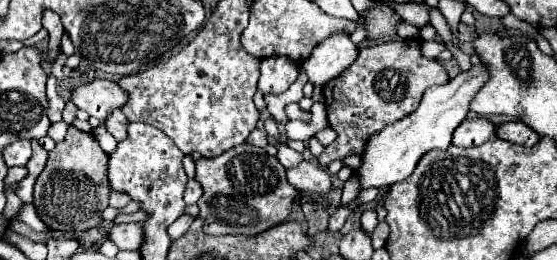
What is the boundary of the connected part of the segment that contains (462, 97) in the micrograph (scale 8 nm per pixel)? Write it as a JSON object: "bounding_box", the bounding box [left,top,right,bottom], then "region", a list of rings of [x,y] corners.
{"bounding_box":[353,63,489,189],"region":[[[479,63],[471,67],[471,71],[459,73],[447,85],[429,87],[423,95],[421,105],[411,115],[407,115],[407,119],[399,119],[389,127],[383,127],[383,131],[379,131],[377,135],[371,135],[369,145],[365,145],[365,151],[361,155],[361,165],[353,169],[359,187],[361,189],[391,187],[393,183],[407,179],[413,173],[415,165],[419,163],[421,155],[425,155],[429,149],[447,149],[451,145],[453,131],[467,117],[469,101],[483,87],[487,79],[489,79],[487,69]]]}

